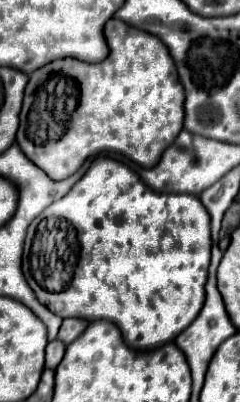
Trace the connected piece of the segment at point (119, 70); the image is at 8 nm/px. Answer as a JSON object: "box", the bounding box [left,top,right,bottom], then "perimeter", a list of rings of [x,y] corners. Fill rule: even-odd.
{"box":[16,17,184,179],"perimeter":[[[116,17],[106,23],[104,35],[110,47],[110,55],[104,61],[84,63],[74,57],[56,59],[36,69],[26,85],[16,141],[24,155],[52,179],[66,179],[78,171],[88,157],[102,151],[116,151],[142,167],[154,167],[162,151],[166,151],[178,137],[178,131],[184,129],[184,87],[168,47],[148,31],[138,31],[138,27],[130,27]]]}

